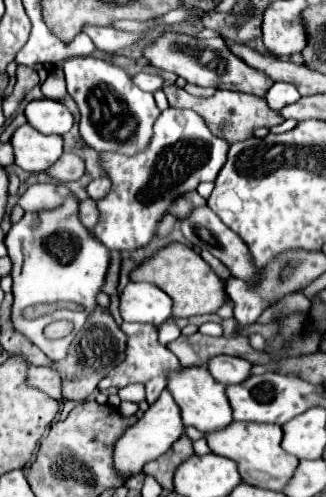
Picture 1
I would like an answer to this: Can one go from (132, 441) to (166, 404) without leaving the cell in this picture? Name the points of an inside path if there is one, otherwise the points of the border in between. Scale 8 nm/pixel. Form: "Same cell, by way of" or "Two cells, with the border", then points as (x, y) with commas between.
Same cell, by way of (153, 426)

